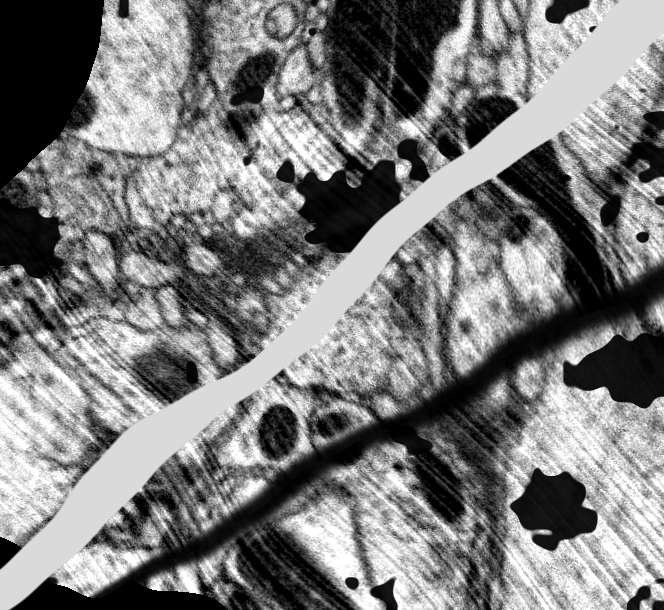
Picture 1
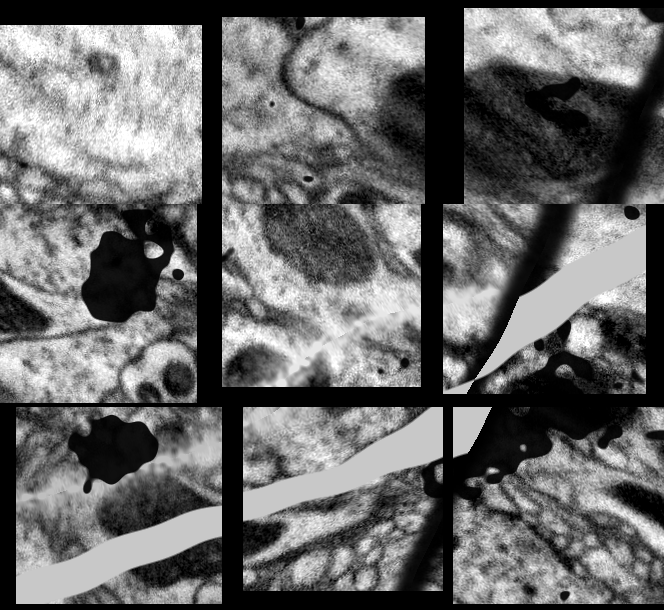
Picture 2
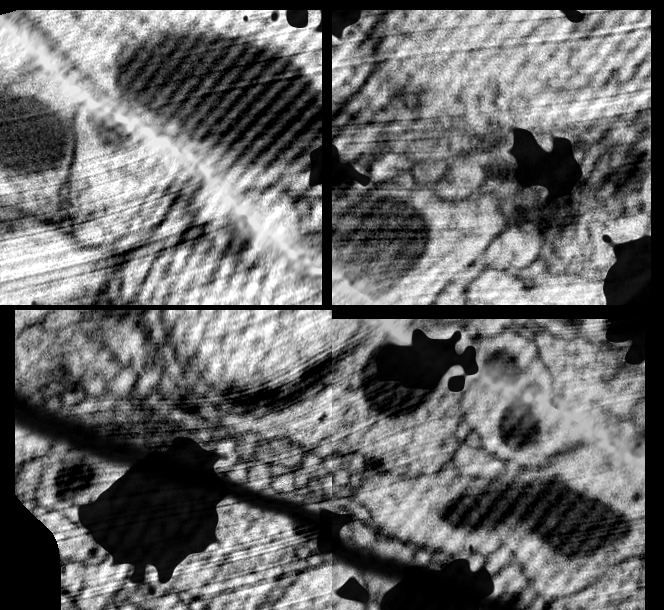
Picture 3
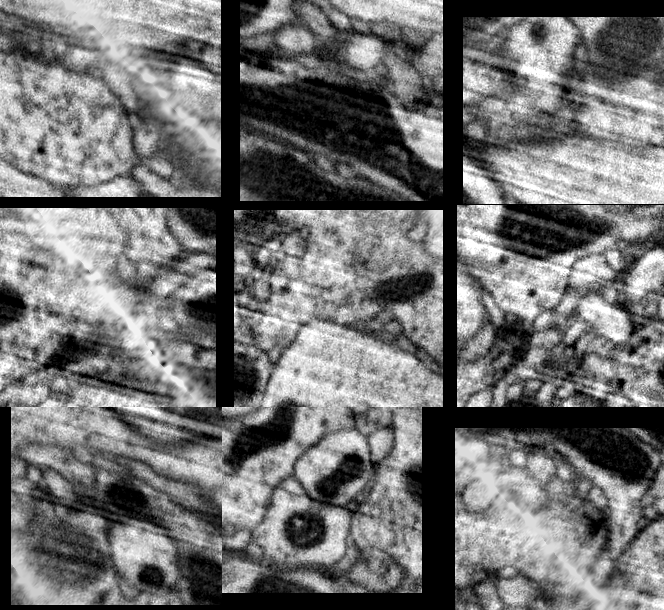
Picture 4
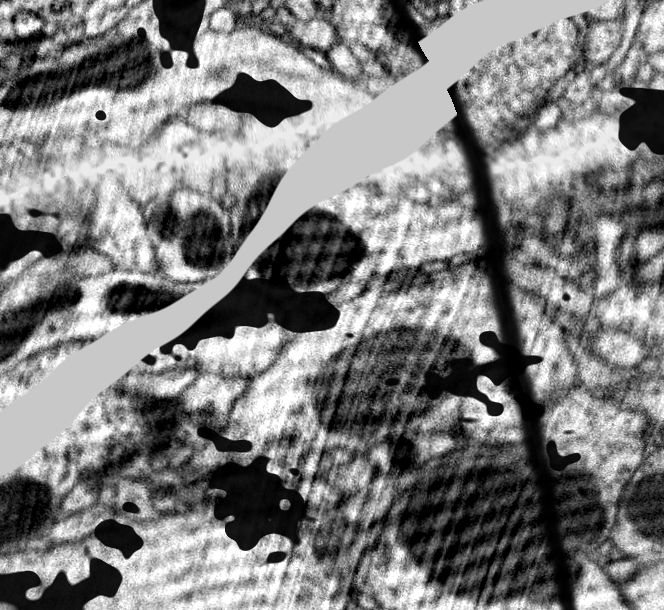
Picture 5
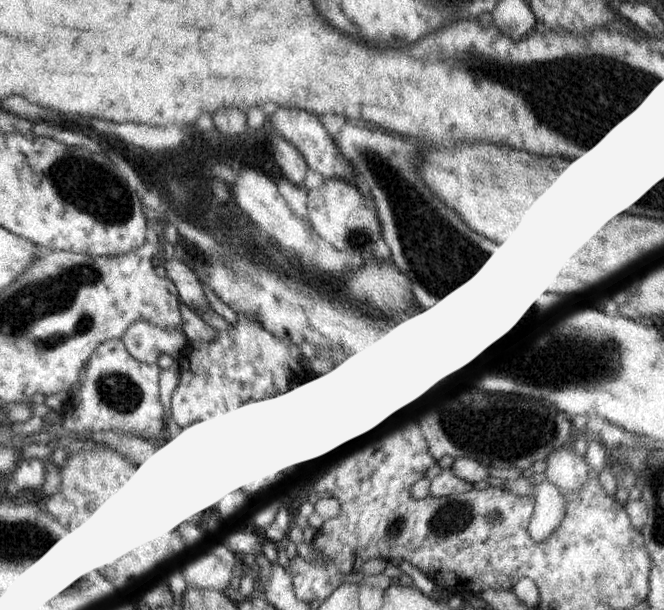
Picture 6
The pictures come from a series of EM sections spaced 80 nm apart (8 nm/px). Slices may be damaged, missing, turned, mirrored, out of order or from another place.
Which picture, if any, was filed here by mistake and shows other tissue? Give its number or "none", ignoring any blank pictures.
none

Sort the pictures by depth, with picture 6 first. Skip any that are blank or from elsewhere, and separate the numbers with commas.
6, 1, 4, 2, 3, 5

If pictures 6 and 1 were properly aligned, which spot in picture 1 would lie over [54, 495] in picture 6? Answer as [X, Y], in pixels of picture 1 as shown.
[121, 419]

